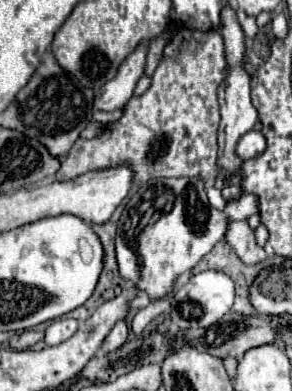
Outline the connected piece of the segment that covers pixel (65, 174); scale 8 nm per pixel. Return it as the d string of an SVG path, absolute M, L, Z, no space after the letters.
M177 28L165 46L151 88L141 96L133 96L123 108L123 116L109 124L107 130L93 138L79 138L69 156L61 160L57 180L71 180L91 170L111 168L129 162L135 170L135 184L151 178L193 178L215 180L217 166L217 128L219 102L217 88L227 76L225 46L217 30L197 32Z

